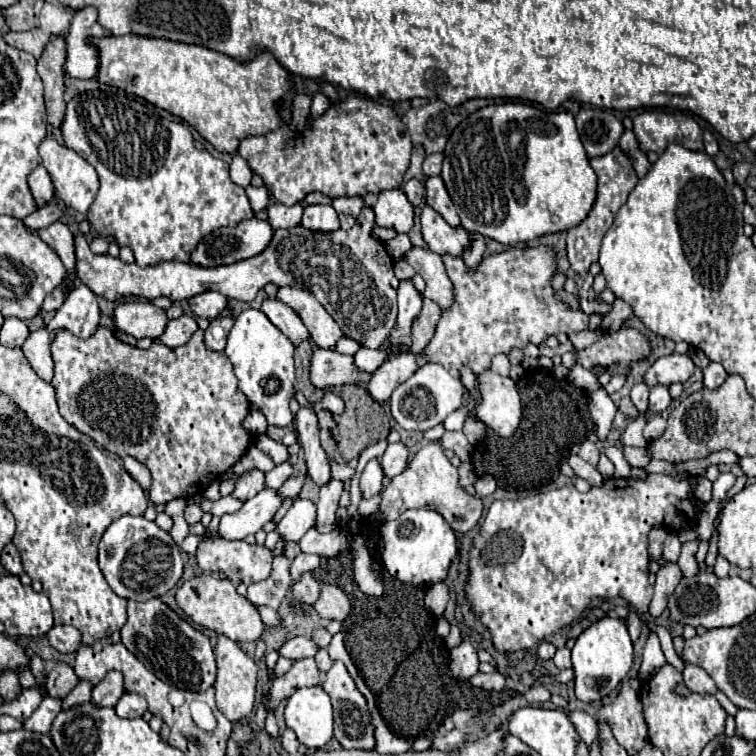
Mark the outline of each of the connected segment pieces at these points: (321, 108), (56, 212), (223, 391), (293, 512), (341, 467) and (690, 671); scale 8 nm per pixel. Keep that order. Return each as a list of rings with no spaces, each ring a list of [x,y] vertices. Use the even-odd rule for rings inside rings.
[[[317,92],[313,98],[313,104],[311,104],[311,116],[321,116],[329,108],[329,104],[331,104],[329,98],[325,94]]]
[[[47,204],[47,206],[35,210],[33,214],[29,214],[23,222],[25,222],[27,228],[39,230],[39,228],[45,228],[45,226],[53,224],[55,220],[61,220],[61,216],[63,216],[63,210],[57,204]]]
[[[99,326],[87,340],[77,338],[67,330],[59,330],[51,352],[55,362],[51,384],[57,390],[61,416],[105,450],[121,458],[133,456],[143,462],[153,476],[149,498],[157,506],[203,492],[215,478],[235,466],[255,444],[255,436],[243,426],[249,414],[249,402],[239,394],[233,366],[225,352],[205,348],[203,330],[197,330],[183,346],[169,348],[163,342],[153,340],[147,350],[121,342],[113,330],[103,326]]]
[[[295,498],[293,506],[287,510],[287,514],[277,524],[277,534],[285,538],[287,542],[299,542],[303,534],[315,526],[316,506],[311,500]]]
[[[329,458],[329,468],[331,468],[331,476],[333,476],[333,478],[339,478],[339,480],[343,480],[343,482],[351,480],[353,474],[355,474],[355,470],[353,470],[349,464],[339,464],[339,462],[335,462],[333,458]]]
[[[685,664],[683,680],[685,680],[685,686],[691,692],[697,692],[697,694],[715,694],[717,692],[717,686],[711,680],[711,676],[703,668],[699,668],[699,666]]]

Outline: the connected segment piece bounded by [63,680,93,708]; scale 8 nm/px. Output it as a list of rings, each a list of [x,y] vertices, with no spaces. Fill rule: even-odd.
[[[79,680],[79,684],[75,686],[75,690],[71,690],[71,694],[63,700],[63,708],[69,708],[69,706],[81,704],[81,702],[87,702],[87,700],[91,698],[91,692],[93,692],[91,682],[83,682],[83,680]]]

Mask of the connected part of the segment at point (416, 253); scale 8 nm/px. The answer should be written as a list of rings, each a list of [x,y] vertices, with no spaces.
[[[413,246],[407,252],[407,262],[427,282],[423,296],[437,302],[443,310],[447,310],[447,306],[451,306],[451,302],[455,298],[455,288],[451,286],[451,280],[447,278],[441,256],[431,252],[431,250],[423,250],[423,248]]]

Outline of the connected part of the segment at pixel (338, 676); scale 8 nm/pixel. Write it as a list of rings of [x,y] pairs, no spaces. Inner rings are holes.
[[[333,662],[331,670],[325,676],[325,682],[321,684],[323,690],[331,696],[333,714],[335,714],[335,740],[347,748],[347,750],[373,750],[377,746],[377,740],[373,736],[373,720],[367,710],[365,696],[357,690],[353,678],[347,674],[347,668],[343,662]]]

